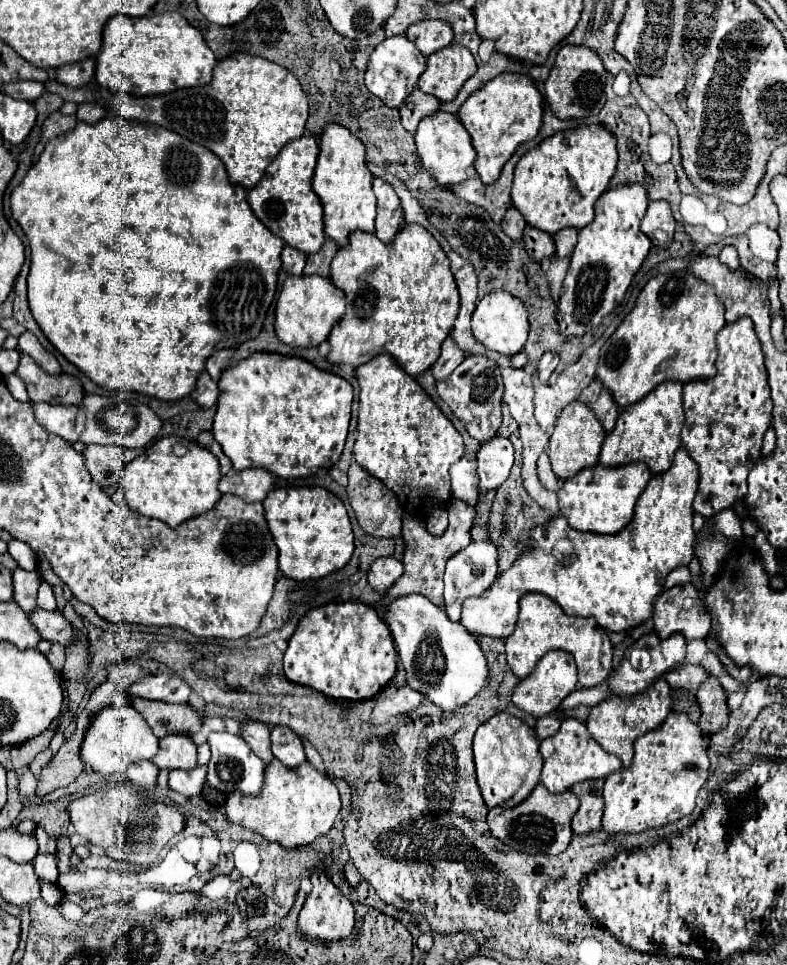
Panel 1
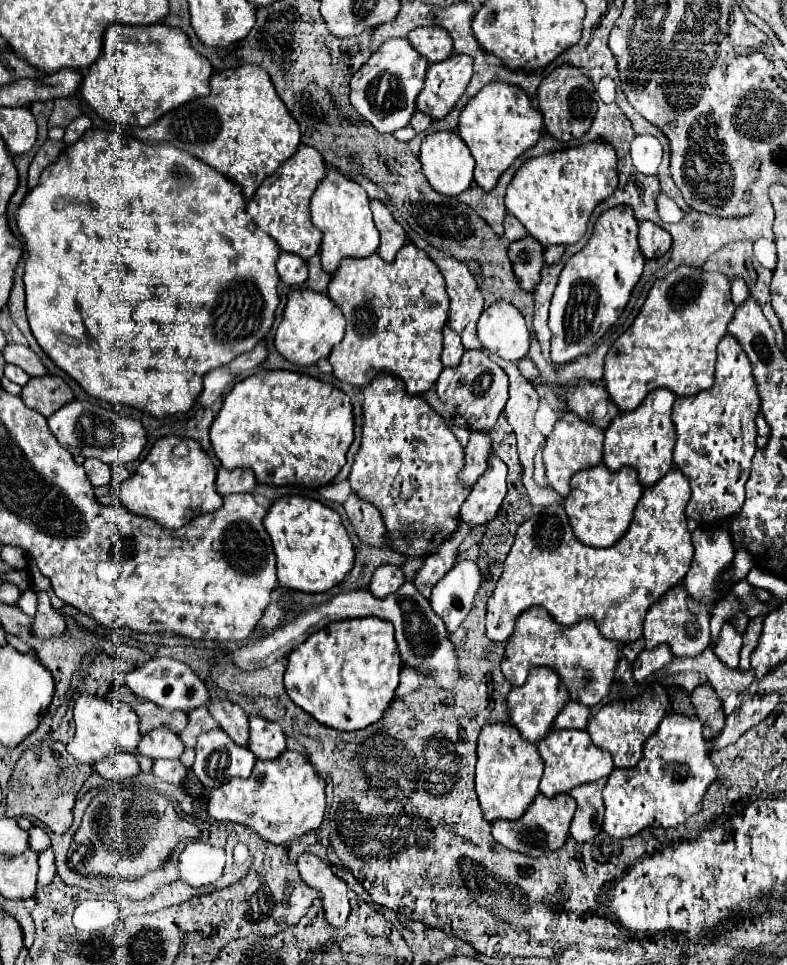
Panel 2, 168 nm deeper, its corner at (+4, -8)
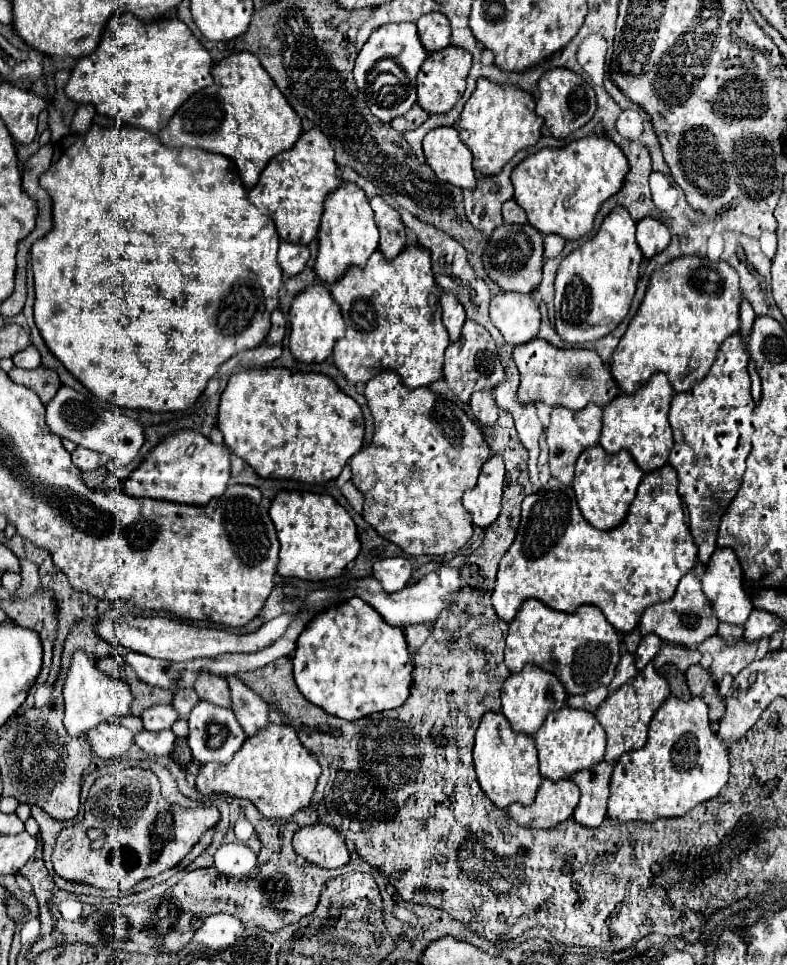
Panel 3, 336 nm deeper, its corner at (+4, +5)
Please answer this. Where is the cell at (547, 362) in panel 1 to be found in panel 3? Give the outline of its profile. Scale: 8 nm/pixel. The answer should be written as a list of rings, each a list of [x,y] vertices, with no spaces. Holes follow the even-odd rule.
[[[613,209],[613,213],[605,217],[597,235],[571,251],[557,271],[555,329],[559,337],[577,345],[609,335],[629,311],[639,281],[641,261],[643,255],[635,243],[635,221],[625,209]]]

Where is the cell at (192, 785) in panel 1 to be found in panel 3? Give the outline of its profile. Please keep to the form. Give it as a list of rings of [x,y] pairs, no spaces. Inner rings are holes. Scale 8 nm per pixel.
[[[163,729],[163,731],[139,731],[135,733],[133,741],[147,753],[155,753],[155,755],[169,755],[173,751],[173,743],[175,743],[175,735],[171,729]]]

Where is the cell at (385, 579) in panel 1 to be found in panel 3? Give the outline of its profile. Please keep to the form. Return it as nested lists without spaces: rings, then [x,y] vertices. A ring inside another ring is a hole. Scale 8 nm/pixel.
[[[405,557],[381,559],[373,565],[373,577],[387,591],[401,591],[411,581],[411,575],[413,575],[413,563]]]

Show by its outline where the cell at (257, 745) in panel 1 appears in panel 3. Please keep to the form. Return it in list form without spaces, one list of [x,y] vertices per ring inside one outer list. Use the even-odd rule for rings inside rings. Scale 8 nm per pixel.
[[[199,671],[193,689],[201,699],[221,707],[229,707],[229,685],[225,685],[223,677],[213,675],[209,671]]]

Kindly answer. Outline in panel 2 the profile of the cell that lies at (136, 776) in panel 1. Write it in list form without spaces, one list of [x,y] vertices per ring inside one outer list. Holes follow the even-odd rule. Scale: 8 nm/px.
[[[115,754],[113,758],[105,758],[105,762],[97,762],[95,772],[107,780],[127,780],[137,776],[141,768],[133,754]]]

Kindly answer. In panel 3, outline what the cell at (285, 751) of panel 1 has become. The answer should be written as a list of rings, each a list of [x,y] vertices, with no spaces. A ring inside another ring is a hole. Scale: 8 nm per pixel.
[[[225,675],[231,691],[231,709],[247,735],[253,735],[257,729],[269,725],[267,711],[269,705],[261,701],[257,693],[253,693],[237,675]]]

